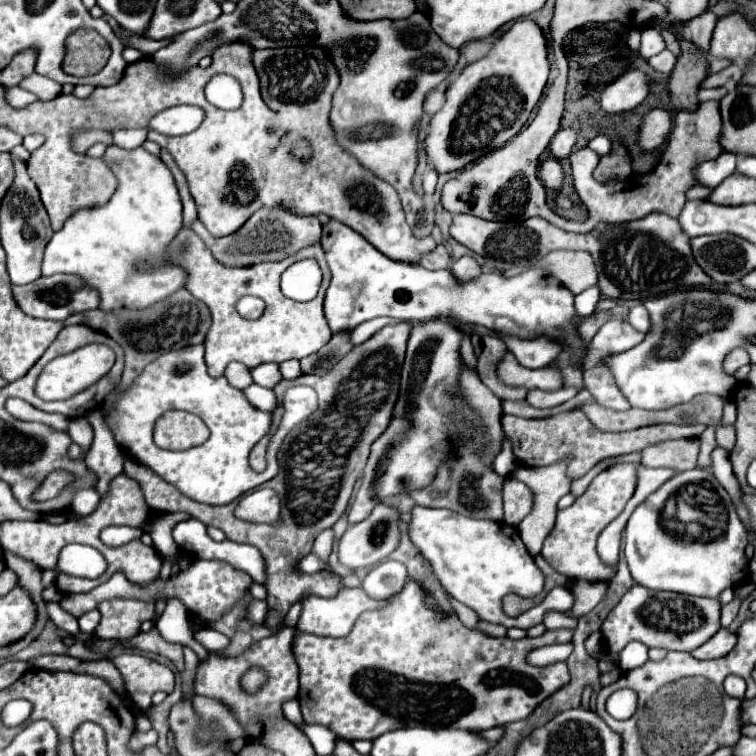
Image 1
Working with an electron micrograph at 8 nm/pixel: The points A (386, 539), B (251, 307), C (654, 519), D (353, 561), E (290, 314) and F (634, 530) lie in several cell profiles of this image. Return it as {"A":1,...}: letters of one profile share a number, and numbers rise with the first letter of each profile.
{"A":1,"B":2,"C":3,"D":1,"E":4,"F":3}

